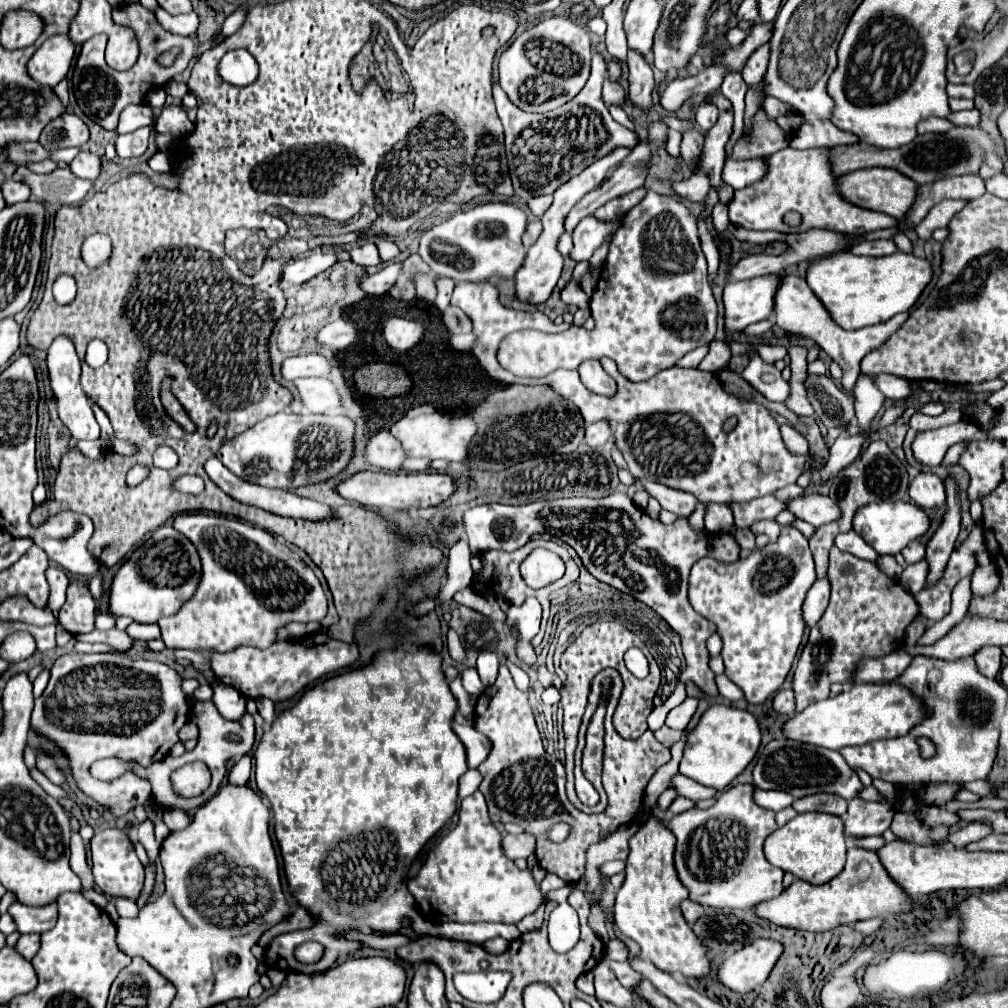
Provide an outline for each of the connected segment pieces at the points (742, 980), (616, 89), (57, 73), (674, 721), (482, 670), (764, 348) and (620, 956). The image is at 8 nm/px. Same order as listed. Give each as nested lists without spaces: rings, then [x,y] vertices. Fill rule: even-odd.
[[[762,938],[730,954],[718,970],[718,978],[724,986],[736,992],[752,992],[772,972],[774,964],[782,956],[784,946],[778,940]]]
[[[604,82],[604,102],[608,106],[624,106],[628,100],[626,91],[620,86],[620,84],[612,84],[612,82]]]
[[[68,34],[50,36],[28,62],[28,72],[36,82],[56,86],[68,74],[74,52],[76,44]]]
[[[686,698],[682,704],[678,704],[676,708],[672,708],[668,712],[668,718],[666,718],[666,726],[674,728],[674,730],[684,730],[690,722],[690,718],[694,716],[696,708],[698,708],[698,698]]]
[[[482,652],[482,654],[478,656],[476,670],[478,670],[480,680],[482,680],[484,686],[492,686],[492,684],[494,684],[496,676],[498,676],[498,666],[500,666],[498,656],[492,654],[492,652]]]
[[[758,344],[758,354],[762,356],[762,360],[774,364],[776,360],[782,360],[786,356],[786,348],[784,346],[768,346],[768,344]]]
[[[618,938],[608,940],[608,944],[606,944],[606,958],[618,960],[618,962],[626,960],[626,958],[628,958],[628,948],[626,948],[626,944],[624,944],[622,940],[618,940]]]

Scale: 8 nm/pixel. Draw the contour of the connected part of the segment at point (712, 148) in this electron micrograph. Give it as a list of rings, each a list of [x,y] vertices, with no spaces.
[[[726,110],[720,114],[714,128],[708,132],[706,142],[704,142],[704,154],[698,164],[702,172],[710,174],[710,182],[712,182],[712,186],[718,188],[722,204],[728,204],[734,194],[734,190],[730,186],[724,186],[722,178],[720,178],[722,168],[724,168],[724,158],[726,158],[724,146],[726,146],[730,134],[732,134],[732,110]]]

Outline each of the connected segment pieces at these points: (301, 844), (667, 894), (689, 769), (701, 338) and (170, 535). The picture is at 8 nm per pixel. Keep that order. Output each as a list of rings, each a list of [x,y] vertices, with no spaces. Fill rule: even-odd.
[[[404,650],[380,652],[370,666],[344,672],[306,690],[294,708],[284,710],[274,720],[254,750],[254,758],[258,754],[258,788],[270,802],[288,890],[316,918],[312,928],[280,934],[268,944],[264,952],[264,964],[268,968],[302,974],[324,972],[340,956],[364,948],[362,942],[338,936],[338,932],[366,928],[374,936],[396,934],[402,928],[402,920],[408,920],[416,934],[466,940],[472,944],[482,944],[496,936],[504,940],[520,936],[518,928],[508,924],[434,924],[418,912],[406,888],[410,864],[458,810],[458,778],[468,770],[466,750],[452,730],[458,702],[440,666],[440,656],[428,650],[420,650],[418,654],[406,654]],[[336,846],[338,854],[328,854]],[[306,940],[316,940],[326,946],[320,962],[300,964],[294,958],[294,948]]]
[[[650,816],[630,840],[630,856],[626,862],[626,880],[618,890],[613,910],[614,922],[622,934],[636,940],[642,948],[640,958],[650,960],[656,968],[684,978],[706,978],[712,972],[708,946],[700,940],[680,912],[686,888],[674,868],[676,838],[664,822]]]
[[[714,704],[704,712],[698,726],[688,736],[684,756],[680,762],[680,772],[720,792],[752,762],[758,748],[760,748],[760,726],[756,718],[748,710]]]
[[[648,192],[644,196],[644,200],[640,204],[636,204],[626,220],[624,220],[624,226],[614,234],[612,242],[610,242],[610,252],[608,252],[608,258],[602,266],[602,276],[598,280],[598,286],[596,286],[596,292],[592,294],[592,316],[596,320],[596,326],[594,330],[584,330],[582,326],[574,326],[566,332],[560,332],[560,334],[544,334],[544,332],[536,332],[536,330],[520,330],[520,332],[514,332],[510,336],[504,338],[504,342],[500,344],[500,350],[498,350],[498,360],[500,364],[510,370],[512,374],[516,376],[528,376],[528,378],[540,378],[540,376],[546,376],[558,368],[578,368],[582,362],[586,360],[600,360],[602,356],[606,358],[612,358],[618,366],[618,370],[632,382],[642,382],[642,380],[650,380],[652,376],[656,376],[660,370],[666,370],[666,368],[672,368],[676,366],[676,362],[688,354],[690,350],[702,346],[702,344],[708,344],[714,340],[716,336],[716,300],[712,296],[712,288],[706,280],[706,258],[702,254],[702,248],[700,248],[700,238],[698,238],[698,230],[696,230],[696,218],[688,212],[688,208],[684,204],[680,204],[676,198],[672,196],[664,196],[664,194],[658,194],[658,192]]]
[[[166,524],[154,530],[148,542],[134,550],[118,570],[110,588],[110,612],[114,616],[130,616],[142,624],[158,622],[162,616],[174,616],[174,612],[194,596],[200,574],[202,566],[194,544]]]

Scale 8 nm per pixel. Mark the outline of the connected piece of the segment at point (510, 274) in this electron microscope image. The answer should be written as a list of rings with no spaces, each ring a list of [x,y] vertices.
[[[480,204],[426,230],[418,254],[434,274],[448,276],[456,282],[496,282],[500,278],[514,278],[526,258],[526,248],[522,244],[526,224],[526,212],[514,204]]]

